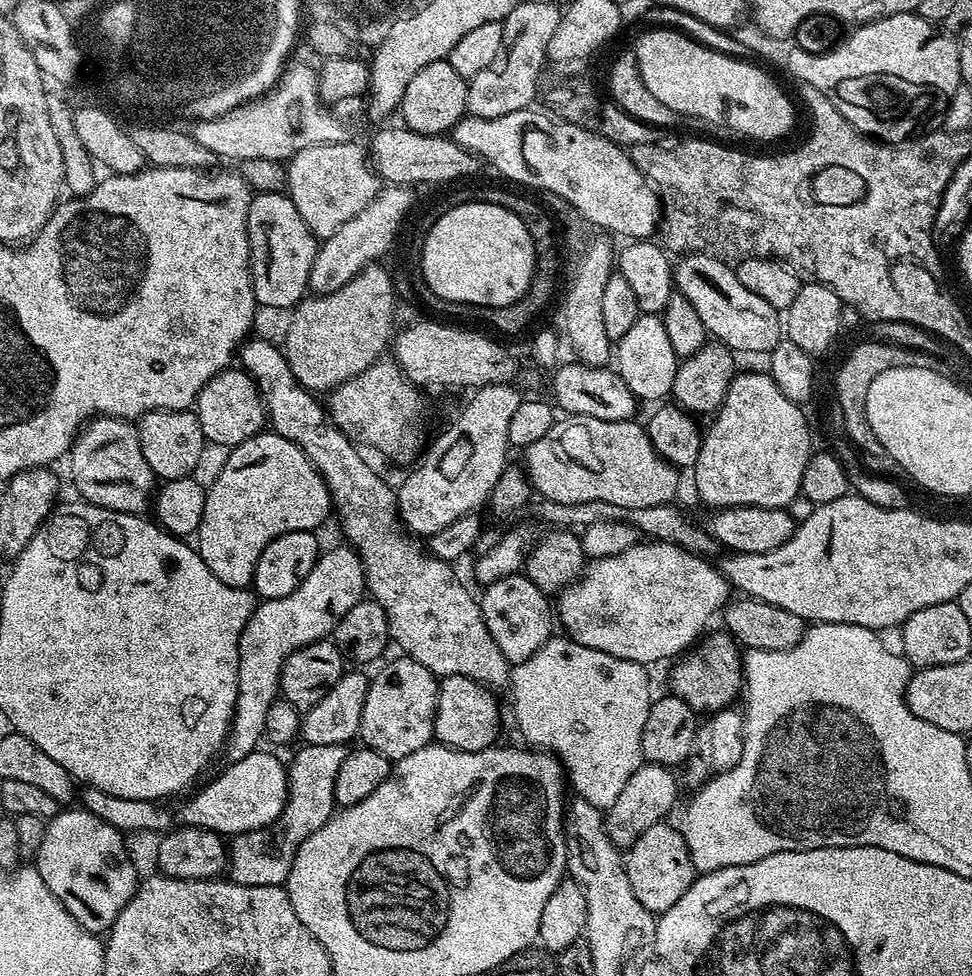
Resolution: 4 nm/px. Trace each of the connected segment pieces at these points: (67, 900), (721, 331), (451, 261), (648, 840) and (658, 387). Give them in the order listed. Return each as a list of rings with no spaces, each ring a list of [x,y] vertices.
[[[80,806],[57,811],[44,825],[42,846],[36,851],[34,867],[54,898],[88,932],[107,933],[137,890],[136,864],[124,840],[125,833]]]
[[[688,254],[681,264],[674,268],[674,288],[681,292],[694,306],[698,318],[702,318],[702,326],[706,326],[709,337],[731,348],[733,353],[761,352],[767,354],[778,346],[782,339],[782,316],[766,298],[758,298],[754,290],[746,290],[742,282],[738,282],[738,274],[731,263],[719,260],[717,256]]]
[[[475,200],[472,204],[455,204],[450,211],[439,216],[427,231],[424,253],[420,256],[420,268],[424,271],[423,283],[442,299],[501,308],[522,298],[522,294],[526,294],[532,285],[532,275],[536,272],[536,248],[532,245],[522,218],[510,214],[510,210],[484,200]]]
[[[668,822],[650,826],[650,830],[646,830],[646,834],[642,834],[638,842],[634,842],[627,849],[626,867],[630,886],[634,886],[634,898],[638,898],[638,902],[642,902],[642,906],[646,906],[646,910],[653,914],[670,910],[670,906],[674,906],[674,902],[678,902],[678,898],[686,894],[686,890],[698,875],[692,865],[686,838],[679,827],[672,825],[671,828]]]
[[[641,314],[634,322],[634,326],[630,326],[627,334],[622,334],[622,338],[615,341],[615,371],[619,372],[620,377],[626,382],[626,386],[630,386],[637,401],[663,401],[672,391],[677,367],[678,357],[674,354],[674,346],[670,346],[666,326],[659,315]]]

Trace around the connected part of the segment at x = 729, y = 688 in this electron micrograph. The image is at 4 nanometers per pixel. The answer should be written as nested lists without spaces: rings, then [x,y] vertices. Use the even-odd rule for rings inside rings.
[[[719,630],[713,636],[705,635],[695,651],[677,659],[672,666],[671,695],[682,698],[682,702],[690,705],[697,714],[711,714],[733,707],[737,703],[736,695],[739,692],[741,695],[744,688],[744,661],[741,649],[736,640],[724,630]]]

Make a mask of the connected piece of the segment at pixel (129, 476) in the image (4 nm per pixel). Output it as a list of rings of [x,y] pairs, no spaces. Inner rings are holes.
[[[97,416],[81,427],[70,449],[72,484],[80,491],[81,501],[115,512],[144,514],[149,511],[158,478],[142,458],[137,425],[113,416]]]

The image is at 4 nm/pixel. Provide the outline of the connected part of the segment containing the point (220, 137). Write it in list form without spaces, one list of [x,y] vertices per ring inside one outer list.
[[[289,63],[279,80],[263,95],[238,106],[213,120],[197,120],[190,131],[194,142],[206,146],[217,158],[278,160],[287,162],[298,150],[315,144],[337,144],[349,139],[348,128],[335,116],[333,109],[320,99],[320,82],[315,67]]]

